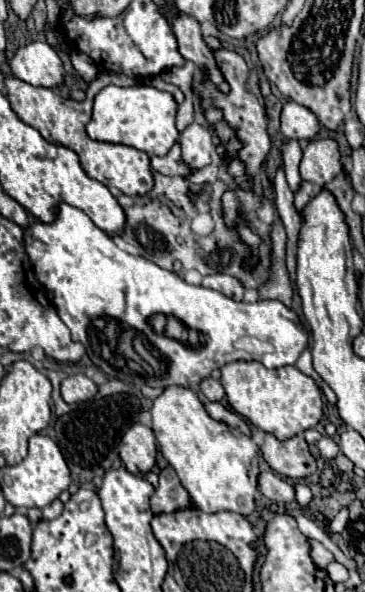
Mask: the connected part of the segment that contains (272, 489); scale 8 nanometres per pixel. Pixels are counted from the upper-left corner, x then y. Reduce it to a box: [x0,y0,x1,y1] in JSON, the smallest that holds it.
[258,472,294,504]

